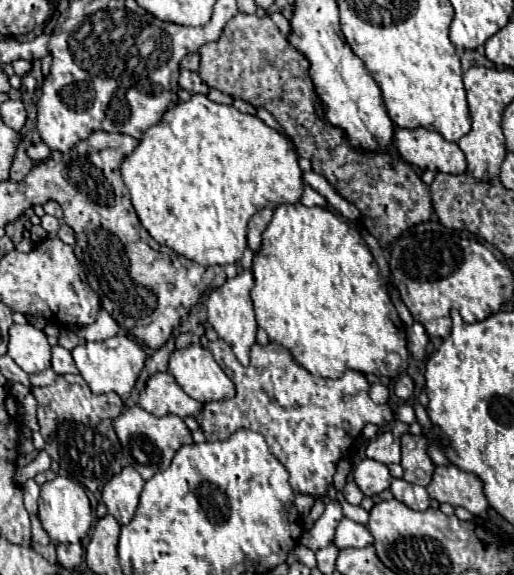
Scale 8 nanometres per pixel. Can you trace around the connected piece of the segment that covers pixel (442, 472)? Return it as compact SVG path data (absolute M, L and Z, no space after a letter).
M454 465L434 467L434 477L426 489L434 501L464 507L474 515L482 515L488 509L480 479Z

